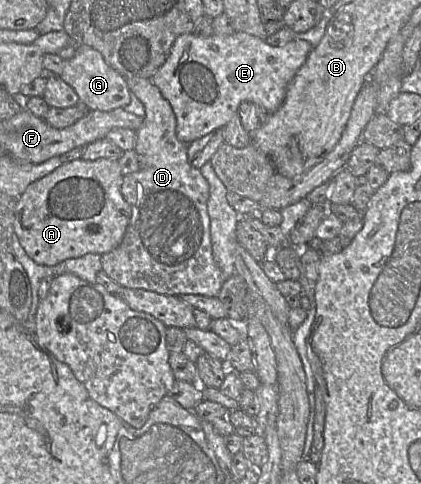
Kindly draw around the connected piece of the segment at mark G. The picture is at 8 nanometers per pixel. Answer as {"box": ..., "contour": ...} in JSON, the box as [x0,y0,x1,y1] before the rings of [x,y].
{"box":[60,46,131,111],"contour":[[[77,46],[74,56],[64,60],[60,77],[74,89],[80,102],[89,111],[112,111],[124,108],[131,101],[126,79],[107,64],[100,52],[91,47]]]}

